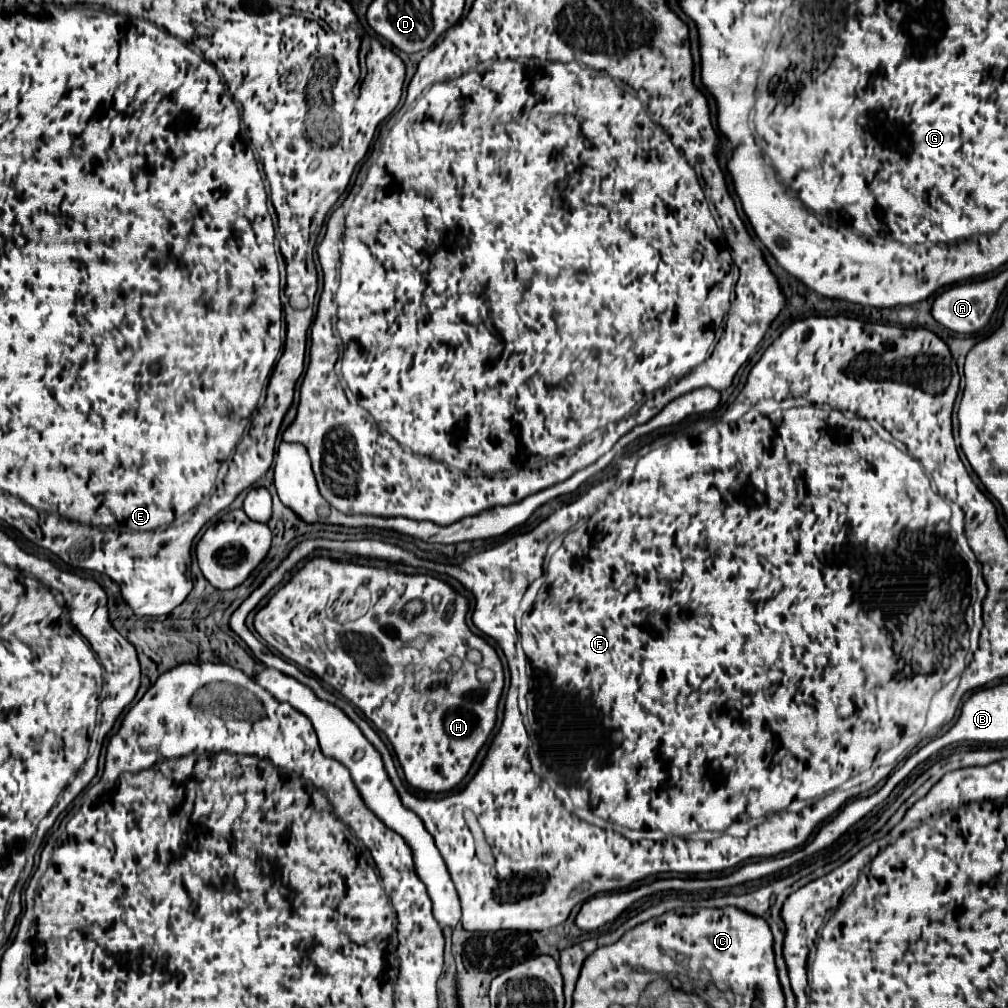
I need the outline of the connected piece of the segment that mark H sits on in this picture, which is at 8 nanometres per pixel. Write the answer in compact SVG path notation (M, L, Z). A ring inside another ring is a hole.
M316 555L268 599L268 603L256 613L254 627L272 649L336 689L340 695L352 701L366 715L366 719L374 723L375 728L386 733L400 761L406 783L412 789L422 793L448 793L468 775L474 759L488 741L496 725L496 709L504 687L498 653L484 637L468 629L468 611L468 599L460 595L452 585L432 575L410 575L400 573L394 567L362 565L350 559ZM348 583L368 587L368 591L372 593L372 603L364 617L348 623L336 623L326 615L324 609L330 593L338 585ZM410 599L422 599L426 605L424 615L406 621L400 617L400 613ZM468 649L478 649L482 653L480 665L472 665L466 659ZM478 669L490 669L494 673L494 679L482 683L476 675Z

